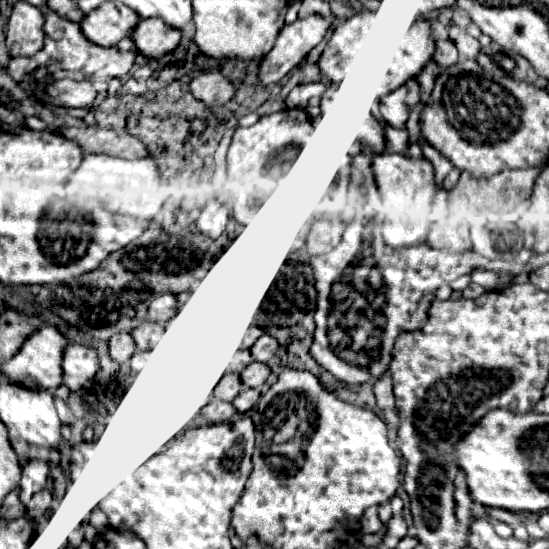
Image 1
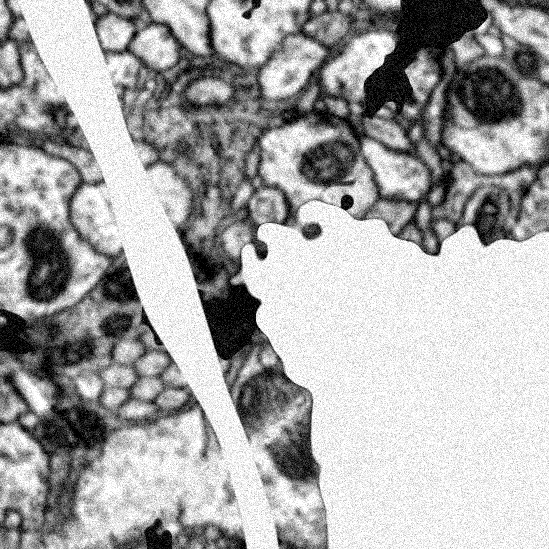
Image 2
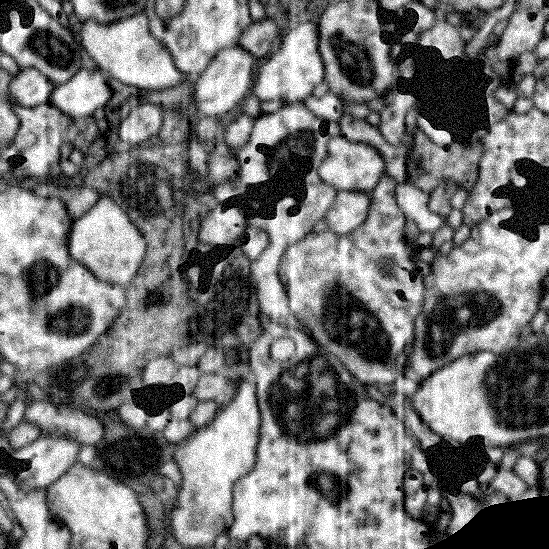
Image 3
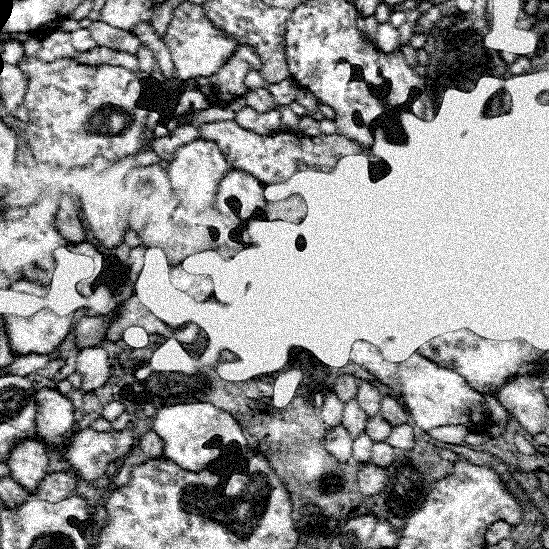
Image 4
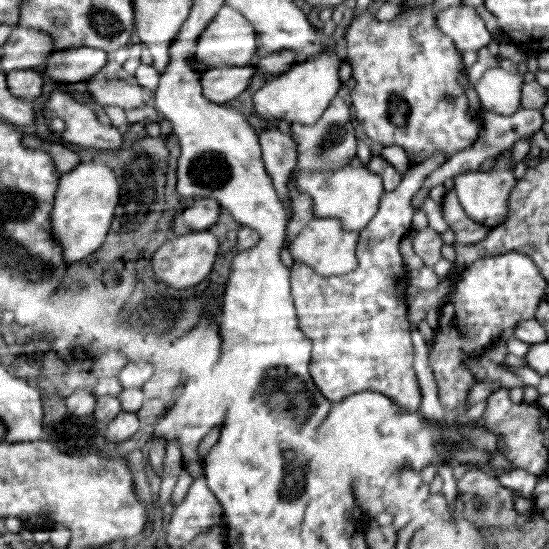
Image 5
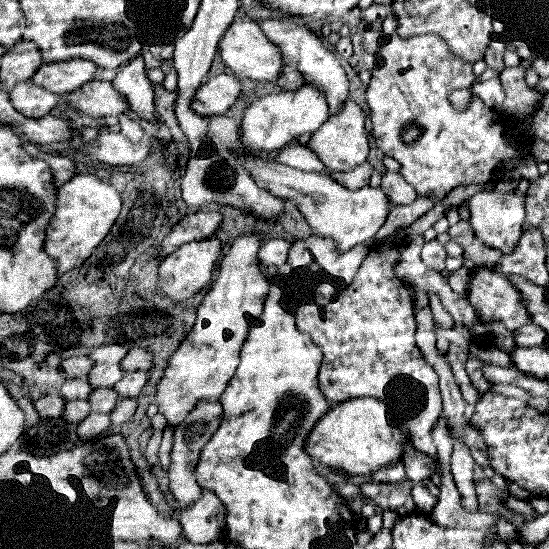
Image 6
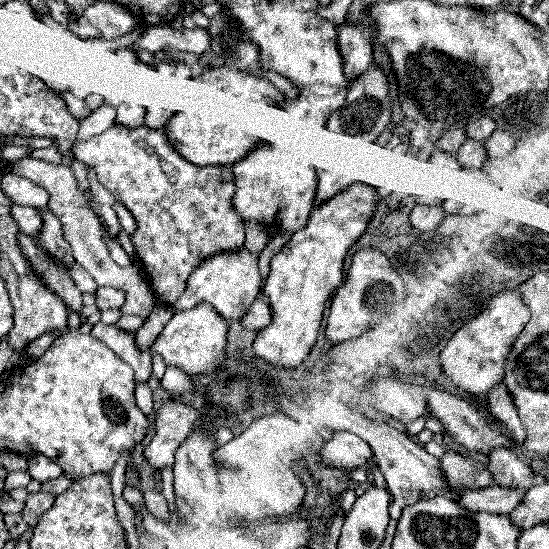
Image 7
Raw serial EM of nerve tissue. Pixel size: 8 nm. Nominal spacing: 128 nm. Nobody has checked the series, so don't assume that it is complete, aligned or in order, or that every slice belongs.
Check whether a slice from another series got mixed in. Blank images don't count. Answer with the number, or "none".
none

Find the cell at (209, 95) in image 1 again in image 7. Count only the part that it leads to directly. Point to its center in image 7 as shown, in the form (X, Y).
(459, 471)

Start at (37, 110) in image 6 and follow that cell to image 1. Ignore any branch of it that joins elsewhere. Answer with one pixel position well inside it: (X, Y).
(25, 28)

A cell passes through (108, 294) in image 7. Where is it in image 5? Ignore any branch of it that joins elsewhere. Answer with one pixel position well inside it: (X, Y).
(428, 244)

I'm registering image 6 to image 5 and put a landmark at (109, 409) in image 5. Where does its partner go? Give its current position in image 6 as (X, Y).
(98, 403)

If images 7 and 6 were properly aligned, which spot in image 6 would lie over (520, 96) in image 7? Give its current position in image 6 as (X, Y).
(41, 462)

